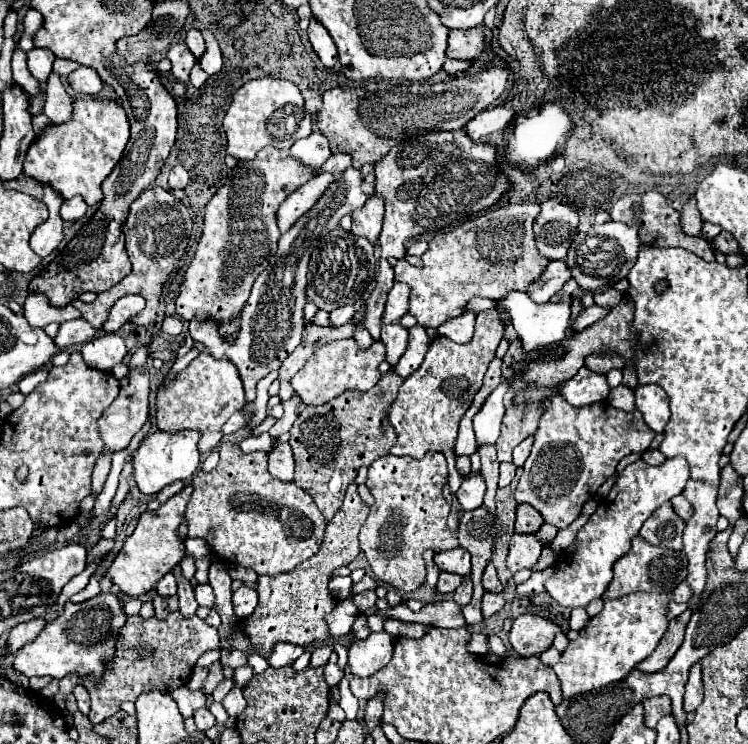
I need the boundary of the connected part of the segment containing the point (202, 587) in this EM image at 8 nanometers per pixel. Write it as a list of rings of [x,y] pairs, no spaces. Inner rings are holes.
[[[198,584],[196,586],[196,600],[200,606],[208,606],[208,608],[214,606],[214,592],[212,592],[210,584]]]

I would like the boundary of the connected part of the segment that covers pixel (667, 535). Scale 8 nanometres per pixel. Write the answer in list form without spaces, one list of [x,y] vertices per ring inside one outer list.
[[[672,504],[656,508],[654,514],[644,522],[640,536],[656,546],[666,546],[670,550],[682,550],[682,532],[686,522],[674,512]]]

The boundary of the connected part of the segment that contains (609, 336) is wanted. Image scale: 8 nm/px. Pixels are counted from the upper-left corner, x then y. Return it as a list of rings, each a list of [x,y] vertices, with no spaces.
[[[622,300],[618,306],[614,306],[608,316],[592,326],[588,326],[586,330],[578,332],[572,340],[562,340],[556,342],[554,346],[544,346],[534,350],[534,354],[522,354],[522,342],[518,342],[518,338],[514,342],[510,342],[510,350],[506,352],[506,356],[502,358],[502,376],[510,378],[510,380],[524,380],[526,382],[526,390],[524,390],[524,402],[544,402],[550,388],[560,386],[562,382],[566,382],[568,378],[572,378],[582,366],[584,366],[584,358],[588,354],[604,354],[604,352],[618,352],[624,360],[632,358],[634,354],[634,344],[636,344],[636,336],[630,332],[630,318],[632,318],[632,308],[630,300]]]

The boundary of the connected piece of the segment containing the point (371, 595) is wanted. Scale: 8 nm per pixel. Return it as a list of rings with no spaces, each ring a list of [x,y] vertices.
[[[366,590],[366,592],[362,592],[362,594],[356,594],[356,596],[352,596],[352,600],[354,600],[354,604],[358,606],[358,610],[366,610],[366,608],[374,608],[374,604],[376,604],[376,592],[372,590]]]

